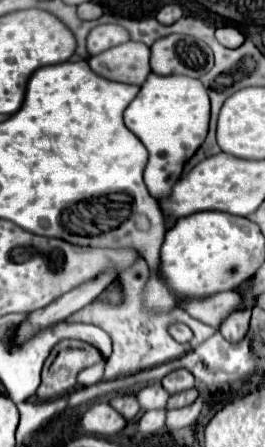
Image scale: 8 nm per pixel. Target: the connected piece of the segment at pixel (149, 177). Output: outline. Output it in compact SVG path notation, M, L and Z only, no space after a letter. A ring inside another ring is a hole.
M151 73L141 85L137 97L125 109L125 125L139 137L149 151L149 163L145 169L145 185L149 193L159 201L165 199L177 179L183 165L195 155L207 137L209 127L209 95L199 79L185 75L155 75Z

